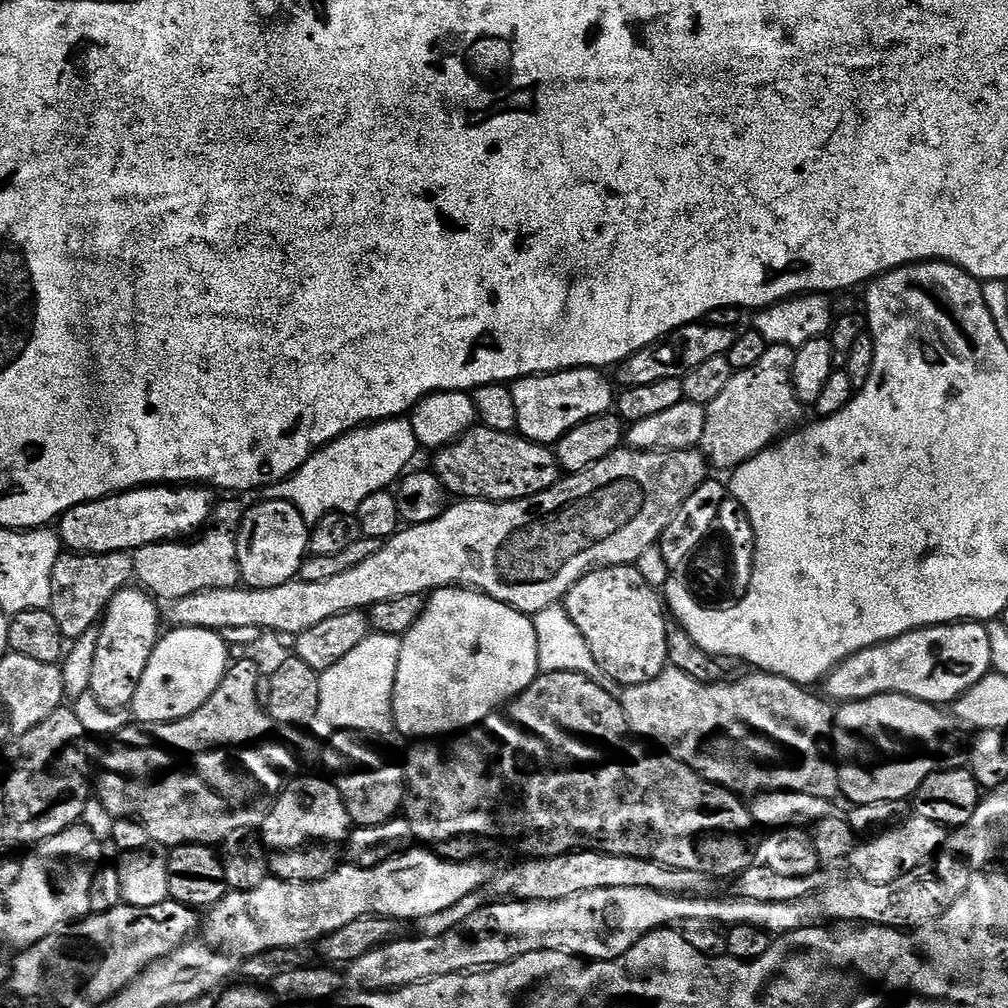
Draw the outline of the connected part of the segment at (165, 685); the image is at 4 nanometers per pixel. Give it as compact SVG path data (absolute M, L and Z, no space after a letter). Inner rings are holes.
M172 628L165 631L156 641L154 654L150 654L150 662L146 662L146 674L142 674L142 682L138 682L138 690L134 690L134 698L130 712L139 723L165 724L178 718L186 718L218 690L222 678L230 667L228 660L228 644L219 632L211 632L209 628Z

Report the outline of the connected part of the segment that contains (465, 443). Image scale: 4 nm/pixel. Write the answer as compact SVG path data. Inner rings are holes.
M477 426L461 436L454 444L447 448L441 448L435 453L436 465L434 471L436 477L444 484L445 493L456 495L456 498L466 500L524 500L528 496L537 496L546 490L550 490L558 483L562 476L560 461L551 447L535 444L532 440L526 440L519 434L511 432L499 432L483 426Z

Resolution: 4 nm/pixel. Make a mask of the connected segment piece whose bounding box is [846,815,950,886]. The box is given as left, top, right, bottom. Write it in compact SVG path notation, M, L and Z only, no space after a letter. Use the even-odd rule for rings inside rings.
M913 815L899 826L889 827L865 842L857 843L848 856L847 867L852 867L857 877L874 886L886 886L898 878L902 878L910 870L929 863L945 847L949 839L949 829L938 822L930 822L930 818Z

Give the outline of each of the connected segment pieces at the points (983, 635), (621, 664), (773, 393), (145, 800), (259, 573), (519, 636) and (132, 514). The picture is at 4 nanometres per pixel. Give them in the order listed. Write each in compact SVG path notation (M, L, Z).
M983 623L933 624L931 628L915 628L914 631L907 632L905 636L888 640L884 644L875 644L872 648L846 658L835 670L828 673L822 684L822 692L829 701L840 704L849 704L851 700L865 700L893 692L927 704L948 706L963 692L970 690L974 682L982 682L982 678L991 671L993 671L993 666L990 654L990 634Z
M616 564L612 568L597 568L595 572L587 572L568 591L568 595L562 601L562 607L570 614L574 626L582 630L586 646L590 646L590 654L594 654L594 662L598 662L600 669L624 688L650 682L669 667L669 621L666 619L666 604L661 593L651 582L642 578L639 567Z
M781 344L771 345L766 350L766 354L762 354L762 362L758 362L758 366L750 366L750 370L733 372L726 390L722 390L722 394L718 394L718 398L714 398L714 402L707 405L702 452L713 469L739 468L746 461L753 460L759 452L765 452L781 438L789 435L801 423L799 420L802 405L792 385L795 357L796 349L787 348Z
M261 743L259 746L244 746L239 750L233 751L231 755L224 750L213 750L210 752L197 752L185 764L179 764L177 757L167 750L155 748L126 748L117 747L117 752L112 752L104 760L104 773L100 776L100 781L95 781L94 792L100 795L100 804L112 815L112 818L127 818L135 820L136 823L144 827L144 836L152 839L156 846L163 846L165 849L181 848L184 844L206 844L209 846L223 845L224 841L243 833L245 830L256 830L263 825L268 813L272 811L273 804L276 803L281 792L284 791L290 778L297 775L296 756L288 748L283 748L280 744Z
M261 499L261 504L256 504L247 509L244 521L238 534L238 566L240 567L241 581L249 588L273 588L282 586L286 582L297 579L300 567L309 555L308 537L310 524L302 518L299 510L285 500Z
M437 588L427 597L422 614L418 622L402 638L402 650L398 658L398 674L394 682L394 698L392 699L392 713L396 723L396 732L399 735L409 736L412 742L428 742L433 738L448 738L453 734L463 734L470 728L483 722L486 717L494 712L499 712L505 706L512 703L516 697L522 695L526 689L541 675L540 663L538 662L538 634L536 625L531 615L519 612L509 604L498 602L490 598L485 592L477 592L471 588Z
M149 486L133 488L131 492L120 492L90 504L79 504L59 517L60 542L69 553L82 556L132 552L164 540L176 542L199 533L211 521L214 511L211 495L213 493L204 486Z

